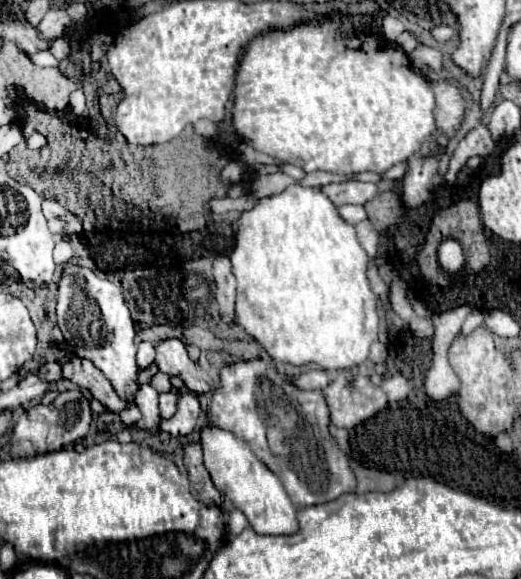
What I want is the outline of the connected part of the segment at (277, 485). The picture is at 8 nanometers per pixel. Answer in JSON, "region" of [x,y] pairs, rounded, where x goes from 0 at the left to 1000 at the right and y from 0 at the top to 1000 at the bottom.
{"region":[[[418,737],[388,741],[392,803],[407,820],[418,848],[426,848],[480,900],[495,924],[564,924],[572,917],[568,879],[557,869],[541,831],[441,744]]]}

